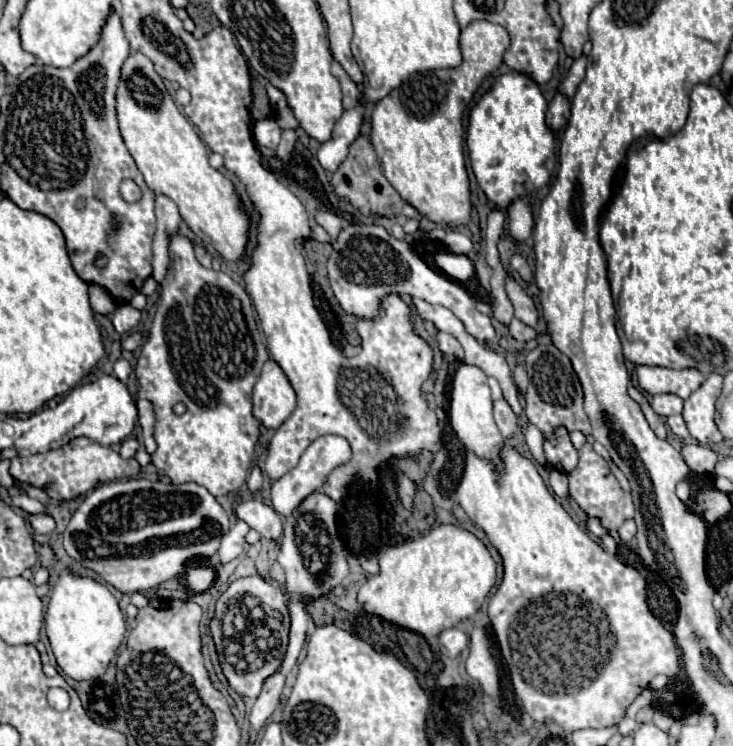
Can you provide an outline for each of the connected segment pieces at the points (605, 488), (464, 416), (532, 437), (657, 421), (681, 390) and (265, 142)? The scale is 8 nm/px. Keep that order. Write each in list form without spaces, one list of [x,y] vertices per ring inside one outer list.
[[[584,444],[580,450],[580,462],[578,466],[568,474],[570,480],[570,498],[588,514],[588,516],[596,516],[602,520],[602,526],[610,532],[610,530],[618,530],[618,526],[626,520],[632,518],[634,514],[634,506],[632,506],[632,496],[626,494],[618,480],[612,476],[606,460],[594,452],[594,448],[590,444]]]
[[[458,362],[456,372],[452,376],[452,390],[450,390],[450,410],[448,410],[450,424],[454,432],[458,434],[460,442],[472,450],[474,454],[492,460],[496,466],[498,462],[498,450],[504,444],[504,438],[500,436],[494,418],[492,418],[492,398],[490,398],[490,388],[486,384],[486,374],[472,364]]]
[[[528,423],[526,432],[524,432],[524,434],[526,434],[526,443],[529,446],[532,456],[534,456],[534,460],[536,460],[538,464],[546,466],[546,460],[544,460],[543,451],[543,436],[539,429]]]
[[[632,388],[628,390],[630,394],[634,394],[632,398],[640,404],[640,408],[642,408],[642,412],[644,412],[644,416],[646,416],[646,420],[648,420],[648,424],[650,424],[650,428],[654,430],[654,434],[658,436],[658,438],[666,438],[666,420],[668,418],[662,418],[662,416],[658,416],[654,410],[652,410],[652,406],[648,404],[648,400],[644,398],[644,394],[642,392],[632,392]]]
[[[638,366],[638,384],[648,394],[664,394],[672,392],[686,400],[704,380],[704,374],[696,368],[672,370],[672,368],[658,368],[658,366]]]
[[[258,120],[254,122],[254,140],[258,146],[266,146],[266,148],[272,148],[276,150],[278,144],[280,144],[280,126],[274,122],[274,120]]]

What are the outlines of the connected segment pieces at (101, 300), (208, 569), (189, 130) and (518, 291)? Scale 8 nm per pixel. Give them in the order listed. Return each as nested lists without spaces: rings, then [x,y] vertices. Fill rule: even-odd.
[[[94,284],[90,286],[90,306],[92,306],[94,314],[102,314],[102,316],[108,316],[116,310],[114,300],[110,300],[110,296],[106,296],[106,292],[102,292],[102,288],[94,288]]]
[[[192,560],[192,562],[186,566],[186,586],[188,586],[188,590],[194,592],[194,594],[196,594],[196,592],[198,592],[198,594],[206,592],[206,590],[212,586],[214,578],[216,578],[216,570],[214,570],[212,566],[208,566],[208,564],[202,564],[202,562],[198,562],[198,560]]]
[[[130,52],[122,66],[116,90],[116,114],[124,144],[138,170],[144,174],[148,188],[154,194],[172,198],[190,230],[212,244],[222,258],[242,258],[248,238],[248,216],[244,214],[230,180],[208,164],[206,146],[186,116],[176,108],[162,78],[154,70],[152,60],[142,52]]]
[[[506,274],[506,294],[514,306],[516,318],[534,328],[538,322],[538,310],[536,310],[532,298],[524,292],[520,282],[512,274]]]

